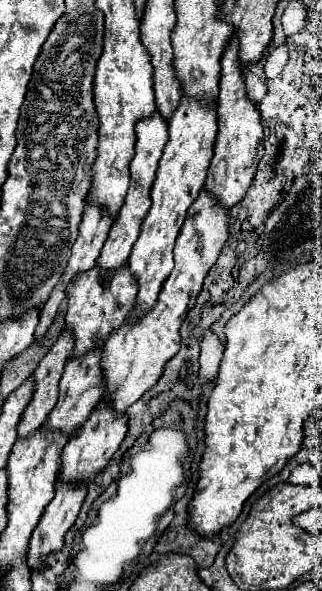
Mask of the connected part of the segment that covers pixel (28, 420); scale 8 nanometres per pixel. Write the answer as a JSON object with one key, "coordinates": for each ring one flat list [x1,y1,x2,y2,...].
{"coordinates":[[62,333,48,351,48,355,38,363,34,371,34,393,18,423,18,437,32,435,32,431,40,429,40,423,48,419,48,413,56,405,58,381,62,377,72,347,74,347,72,337,68,333]]}

